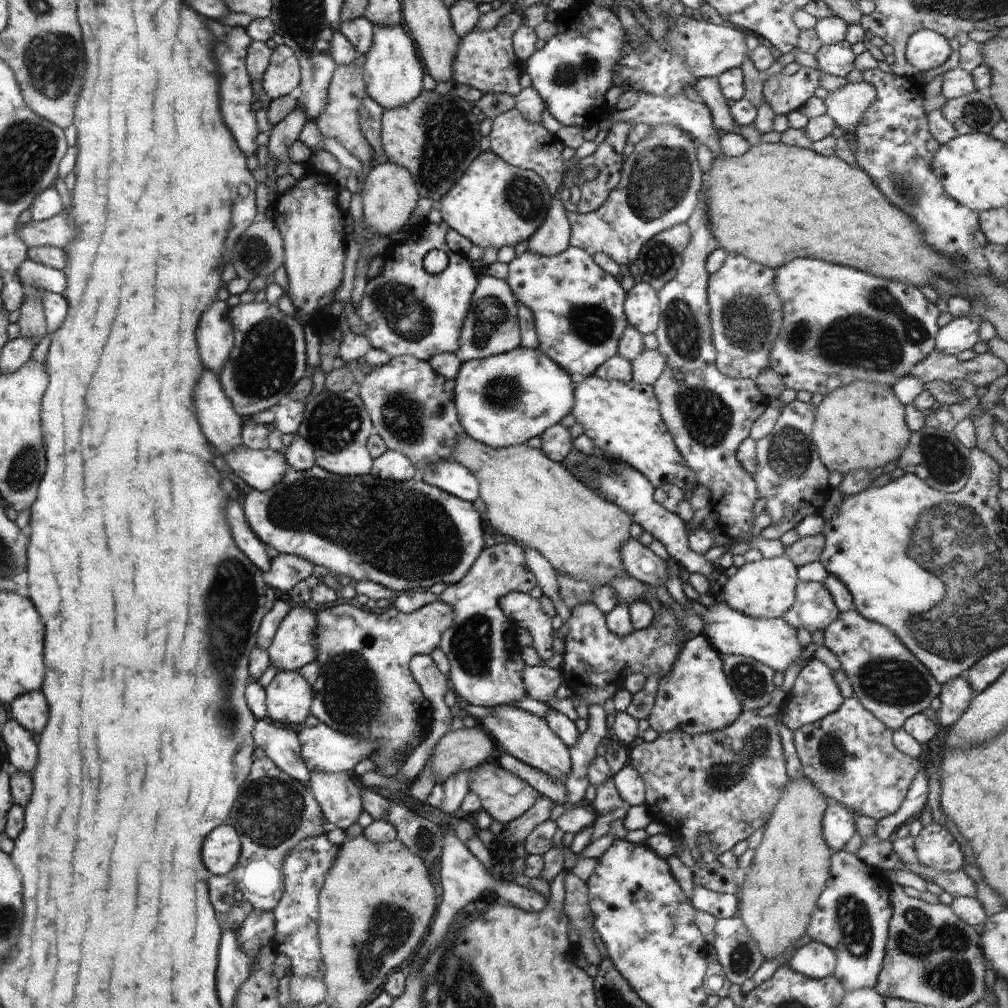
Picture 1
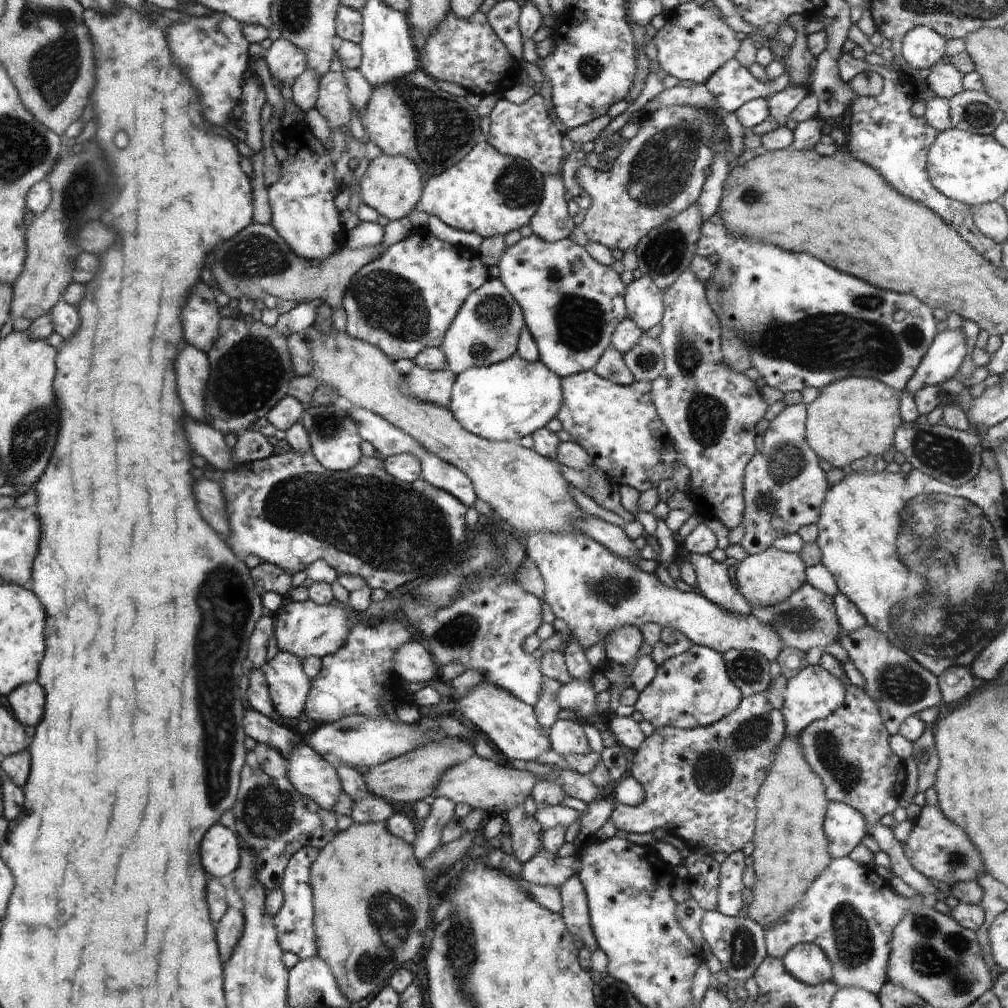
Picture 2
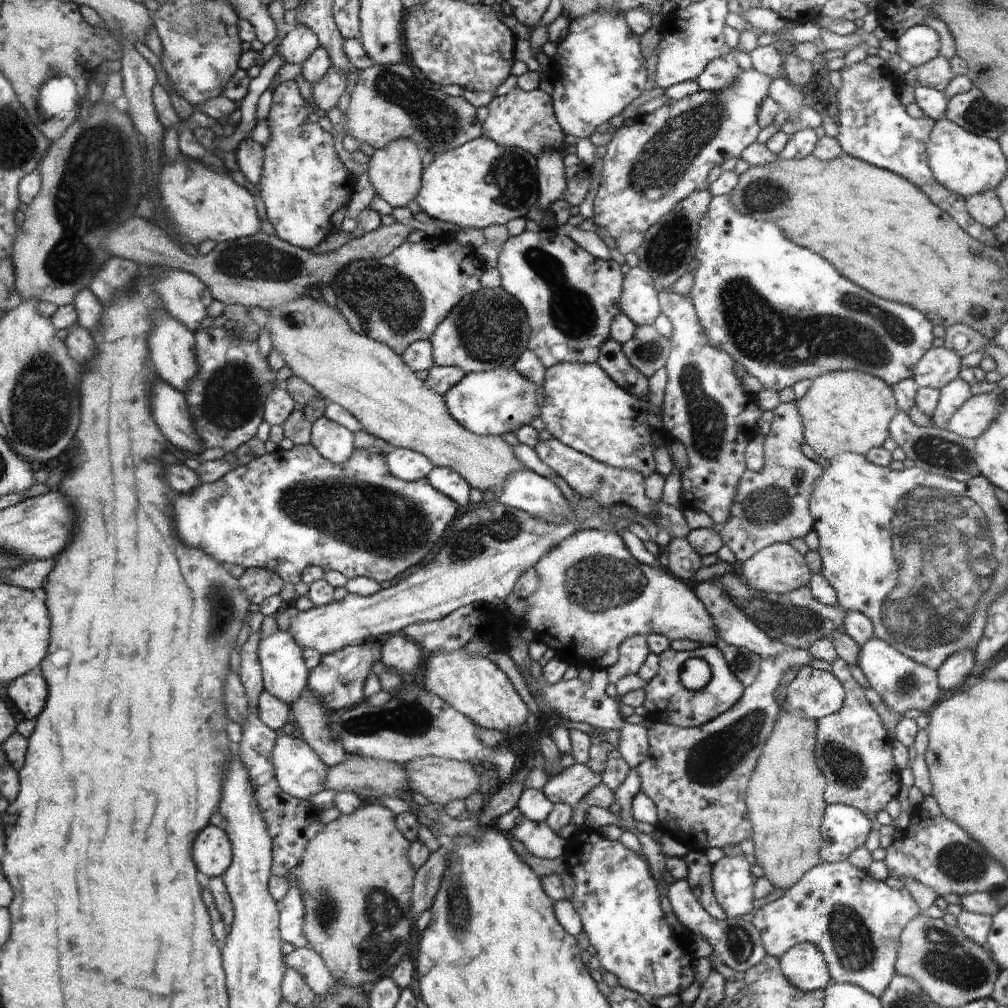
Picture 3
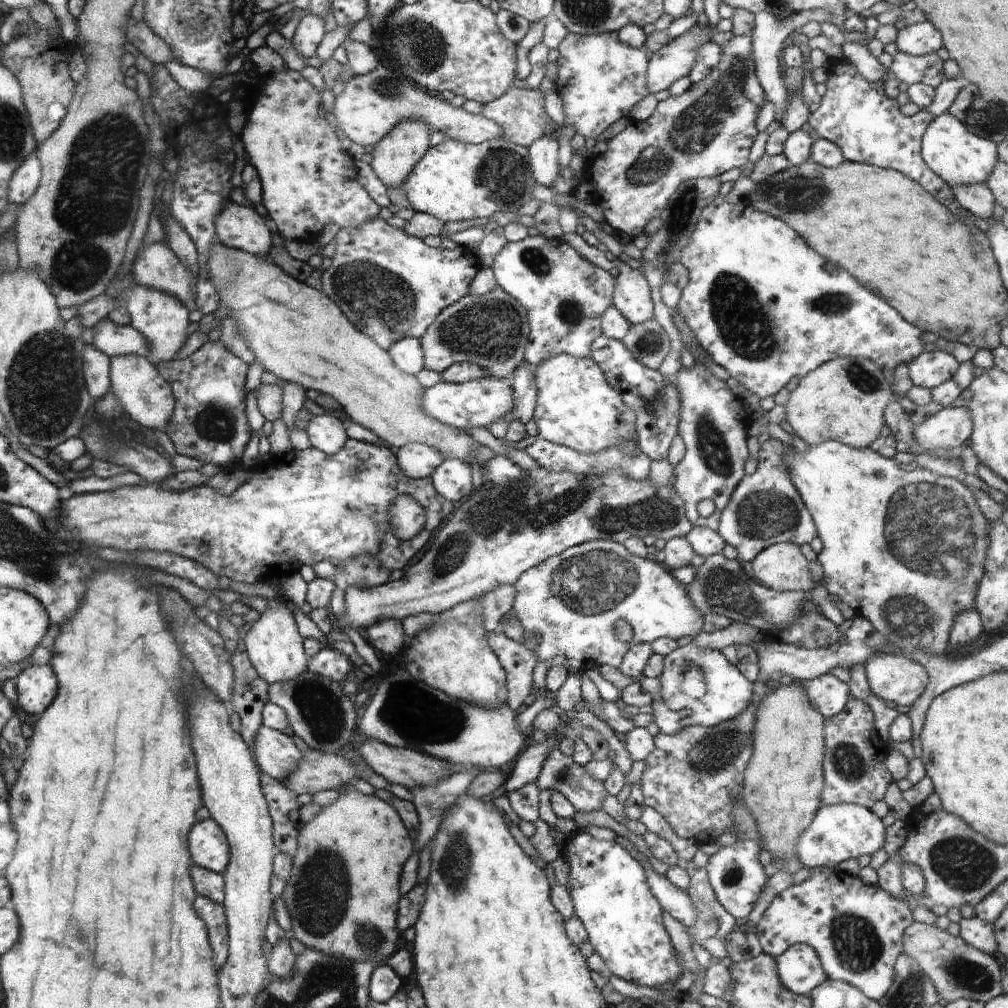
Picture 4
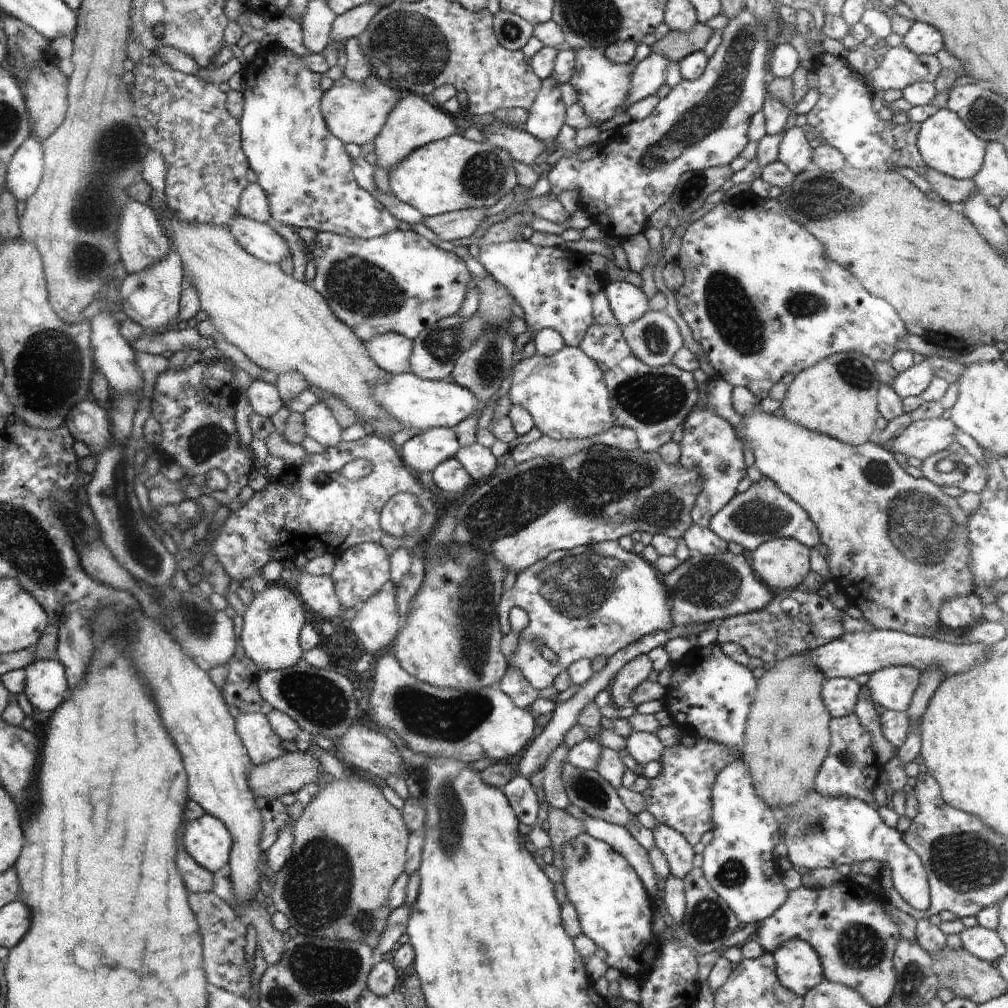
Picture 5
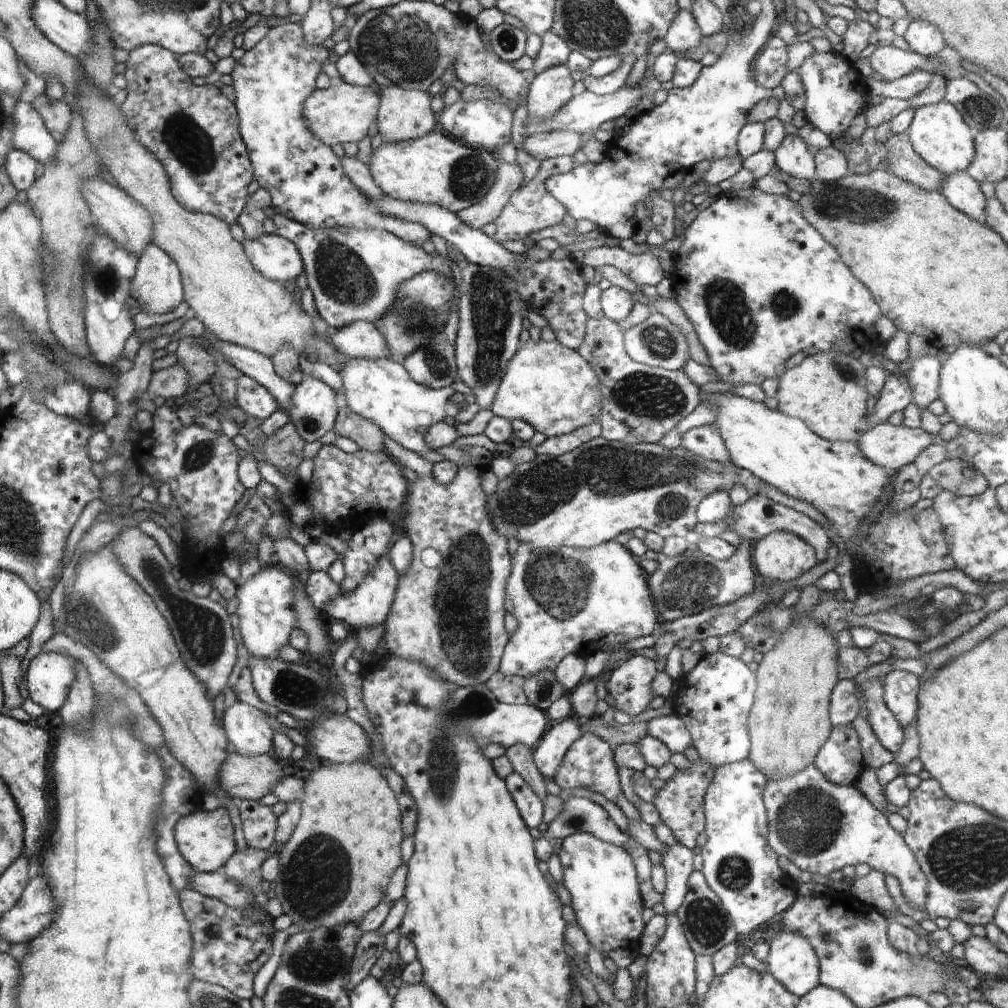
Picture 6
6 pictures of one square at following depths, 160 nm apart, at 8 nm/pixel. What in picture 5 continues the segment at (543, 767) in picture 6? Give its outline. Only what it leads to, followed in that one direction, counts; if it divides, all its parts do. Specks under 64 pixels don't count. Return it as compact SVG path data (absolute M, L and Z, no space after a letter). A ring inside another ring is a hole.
M562 742L559 748L552 750L550 758L546 760L540 773L543 778L542 785L546 800L556 810L566 811L566 808L571 805L566 790L564 790L564 784L562 784L562 766L567 761L568 752L568 746Z

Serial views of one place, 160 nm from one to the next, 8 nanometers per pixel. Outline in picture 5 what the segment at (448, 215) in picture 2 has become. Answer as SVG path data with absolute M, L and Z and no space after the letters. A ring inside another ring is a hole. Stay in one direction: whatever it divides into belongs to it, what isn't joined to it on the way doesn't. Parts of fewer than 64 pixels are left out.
M459 134L451 135L410 152L396 168L388 170L389 185L398 200L416 208L425 218L468 208L491 208L518 185L512 163L510 154L503 149L487 142L473 142Z

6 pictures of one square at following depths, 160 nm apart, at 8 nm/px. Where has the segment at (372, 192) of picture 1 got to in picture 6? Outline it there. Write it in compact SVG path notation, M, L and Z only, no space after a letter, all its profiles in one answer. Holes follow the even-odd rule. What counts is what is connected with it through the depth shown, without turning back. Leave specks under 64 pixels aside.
M390 85L379 87L378 92L382 98L382 104L376 126L378 126L378 132L382 134L384 143L421 139L438 129L438 115L430 107L432 97L428 91Z

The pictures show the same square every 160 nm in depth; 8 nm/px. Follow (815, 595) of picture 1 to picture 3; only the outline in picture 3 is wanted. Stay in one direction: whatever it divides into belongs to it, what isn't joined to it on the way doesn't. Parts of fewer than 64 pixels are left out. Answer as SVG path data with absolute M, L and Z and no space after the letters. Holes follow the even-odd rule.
M727 564L727 571L720 577L714 579L715 583L722 586L723 595L728 596L729 601L735 604L760 630L763 630L772 640L782 641L787 647L791 649L804 649L808 650L810 645L818 639L824 637L831 637L834 648L838 653L838 658L845 660L849 665L856 664L858 660L860 647L852 638L850 638L845 632L843 633L839 627L842 626L846 611L840 605L828 606L819 603L816 598L812 596L811 588L809 585L794 589L788 594L779 595L778 593L767 593L758 589L753 589L745 581L739 570L729 571Z

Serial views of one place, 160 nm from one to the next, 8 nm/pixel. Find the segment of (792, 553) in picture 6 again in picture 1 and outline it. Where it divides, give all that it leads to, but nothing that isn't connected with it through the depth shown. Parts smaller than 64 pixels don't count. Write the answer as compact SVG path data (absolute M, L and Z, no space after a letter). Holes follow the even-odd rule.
M785 555L745 563L724 584L724 602L735 611L757 619L779 619L794 604L799 583L797 566Z

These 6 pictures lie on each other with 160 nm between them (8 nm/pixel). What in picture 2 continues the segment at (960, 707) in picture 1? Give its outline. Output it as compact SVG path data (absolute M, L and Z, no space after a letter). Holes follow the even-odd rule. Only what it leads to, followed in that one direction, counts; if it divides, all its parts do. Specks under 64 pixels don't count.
M954 666L946 669L938 678L943 705L960 705L978 687L971 667Z

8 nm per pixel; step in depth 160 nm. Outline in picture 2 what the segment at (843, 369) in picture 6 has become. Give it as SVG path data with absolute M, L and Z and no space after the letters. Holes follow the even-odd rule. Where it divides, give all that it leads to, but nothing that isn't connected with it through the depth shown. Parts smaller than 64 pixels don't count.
M846 377L823 388L814 402L807 404L805 437L810 448L822 460L838 468L848 470L851 464L868 455L880 455L892 449L894 435L903 420L899 411L901 391L886 386L870 377Z

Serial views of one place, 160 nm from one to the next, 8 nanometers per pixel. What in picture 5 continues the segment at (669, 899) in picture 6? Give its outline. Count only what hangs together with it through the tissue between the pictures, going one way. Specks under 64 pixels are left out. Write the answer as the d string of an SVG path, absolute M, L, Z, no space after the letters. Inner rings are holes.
M658 824L654 828L653 836L656 848L664 854L668 862L670 875L683 880L694 867L693 846L682 834L678 834L674 828L666 824Z

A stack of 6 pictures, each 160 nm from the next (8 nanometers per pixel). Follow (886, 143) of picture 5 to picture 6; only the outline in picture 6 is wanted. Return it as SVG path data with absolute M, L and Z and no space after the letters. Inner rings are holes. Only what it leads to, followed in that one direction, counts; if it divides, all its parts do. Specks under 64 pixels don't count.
M814 51L796 70L805 88L805 115L808 123L819 128L830 138L832 144L838 140L844 146L850 174L863 175L871 171L866 149L860 145L861 139L847 136L852 120L868 107L867 79L853 65L851 59L846 59L837 52L818 53Z

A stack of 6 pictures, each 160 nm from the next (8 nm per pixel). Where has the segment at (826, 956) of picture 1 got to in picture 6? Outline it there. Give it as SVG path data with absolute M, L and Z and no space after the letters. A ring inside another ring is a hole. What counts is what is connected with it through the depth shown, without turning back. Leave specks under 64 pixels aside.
M781 930L769 944L767 970L791 993L804 996L820 984L819 960L806 937Z

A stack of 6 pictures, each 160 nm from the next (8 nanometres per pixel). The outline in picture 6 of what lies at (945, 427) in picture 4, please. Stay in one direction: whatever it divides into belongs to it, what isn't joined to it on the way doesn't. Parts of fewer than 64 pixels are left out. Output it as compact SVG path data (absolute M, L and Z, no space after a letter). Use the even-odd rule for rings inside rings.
M886 420L870 426L856 444L867 459L895 473L934 443L933 435L920 427L894 426Z

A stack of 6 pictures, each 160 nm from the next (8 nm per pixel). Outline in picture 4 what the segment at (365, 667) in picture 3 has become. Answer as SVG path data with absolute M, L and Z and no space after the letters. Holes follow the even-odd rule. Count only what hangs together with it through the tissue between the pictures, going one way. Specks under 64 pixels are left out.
M324 646L309 659L308 670L330 678L330 680L344 682L350 672L354 672L350 659L332 647Z

